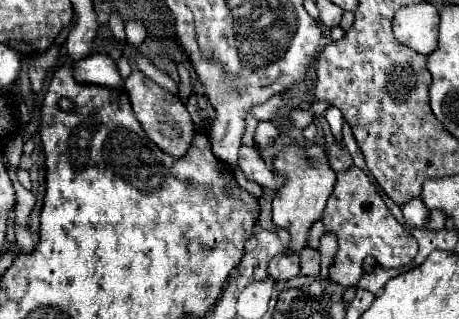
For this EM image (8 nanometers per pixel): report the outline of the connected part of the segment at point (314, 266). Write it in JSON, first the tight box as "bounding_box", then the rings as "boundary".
{"bounding_box":[299,246,321,276],"boundary":[[[305,246],[303,252],[299,252],[299,258],[301,258],[301,274],[305,276],[317,276],[321,266],[319,266],[319,252]]]}

